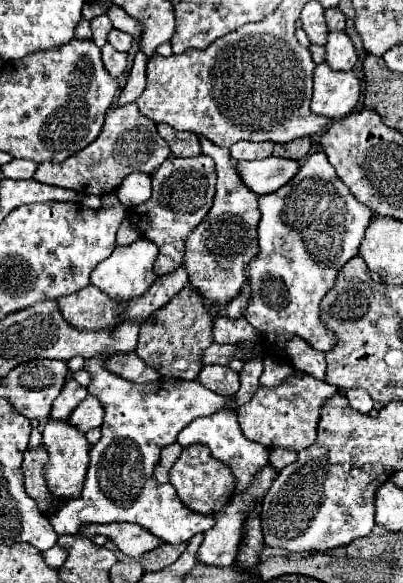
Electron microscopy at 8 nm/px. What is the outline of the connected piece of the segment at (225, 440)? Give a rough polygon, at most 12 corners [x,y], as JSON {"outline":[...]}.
{"outline":[[236,413],[198,417],[178,443],[208,445],[232,467],[236,491],[254,469],[268,465],[268,449],[248,441]]}

